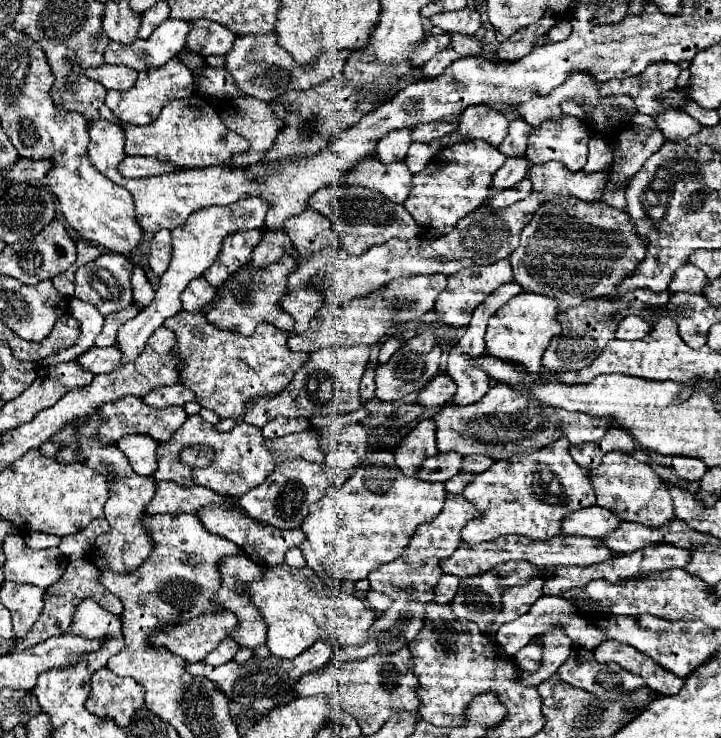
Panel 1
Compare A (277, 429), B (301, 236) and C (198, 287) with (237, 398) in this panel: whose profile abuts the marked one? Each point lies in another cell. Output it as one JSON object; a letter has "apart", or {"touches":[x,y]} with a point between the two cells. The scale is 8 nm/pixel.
{"A":"apart","B":"apart","C":{"touches":[189,311]}}

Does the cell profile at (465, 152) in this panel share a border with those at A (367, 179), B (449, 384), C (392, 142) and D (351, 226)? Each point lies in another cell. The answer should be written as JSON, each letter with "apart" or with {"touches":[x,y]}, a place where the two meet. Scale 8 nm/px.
{"A":{"touches":[410,189]},"B":"apart","C":"apart","D":{"touches":[413,218]}}

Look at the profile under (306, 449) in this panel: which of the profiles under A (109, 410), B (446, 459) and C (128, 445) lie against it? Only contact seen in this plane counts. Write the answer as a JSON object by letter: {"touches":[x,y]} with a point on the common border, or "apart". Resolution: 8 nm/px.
{"A":{"touches":[174,432]},"B":"apart","C":{"touches":[156,459]}}

